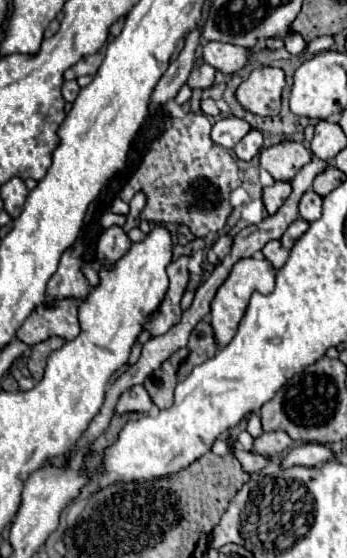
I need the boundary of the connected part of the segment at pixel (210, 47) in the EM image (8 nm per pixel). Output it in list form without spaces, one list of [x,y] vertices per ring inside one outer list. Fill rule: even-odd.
[[[205,42],[201,46],[203,52],[203,60],[211,66],[215,66],[221,72],[237,72],[239,68],[245,66],[249,50],[247,48],[239,48],[233,44],[219,44],[219,42]]]

